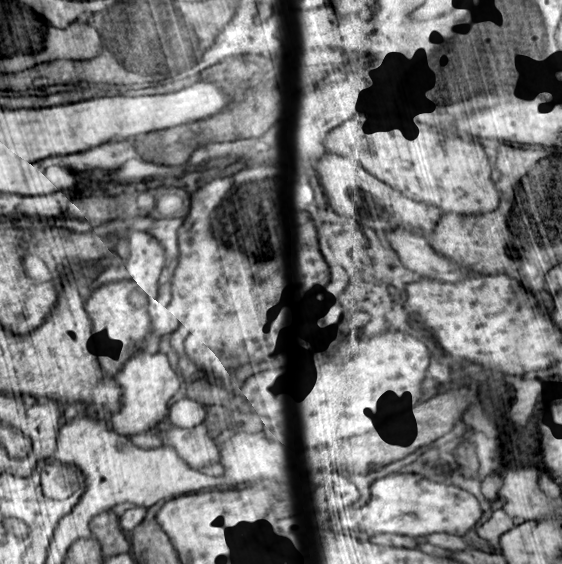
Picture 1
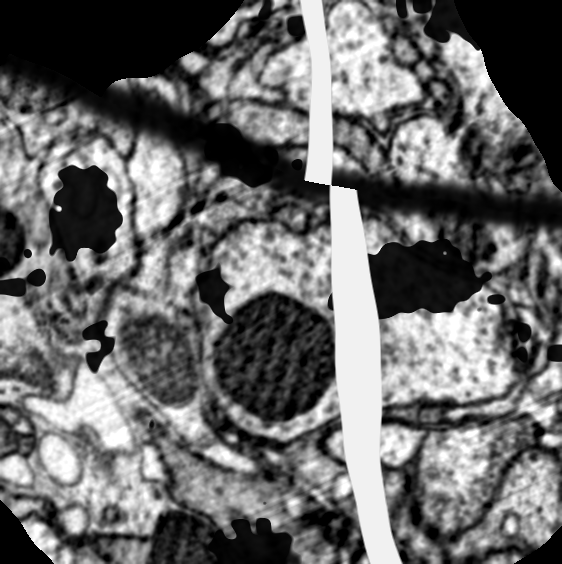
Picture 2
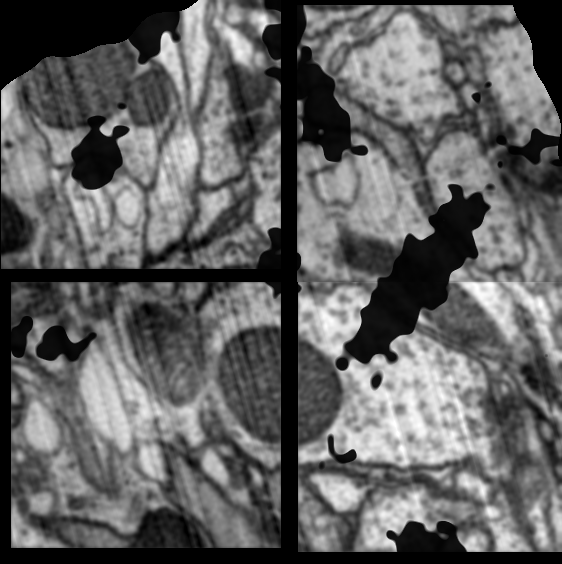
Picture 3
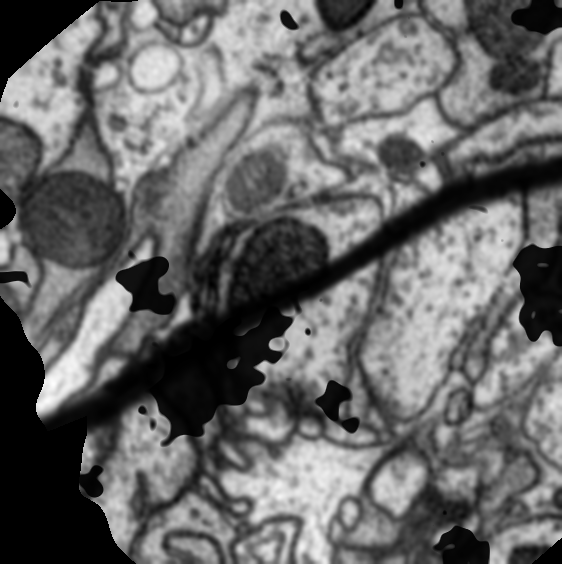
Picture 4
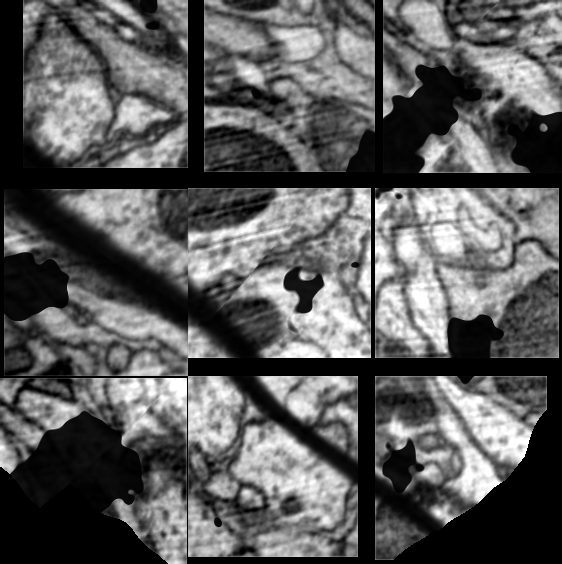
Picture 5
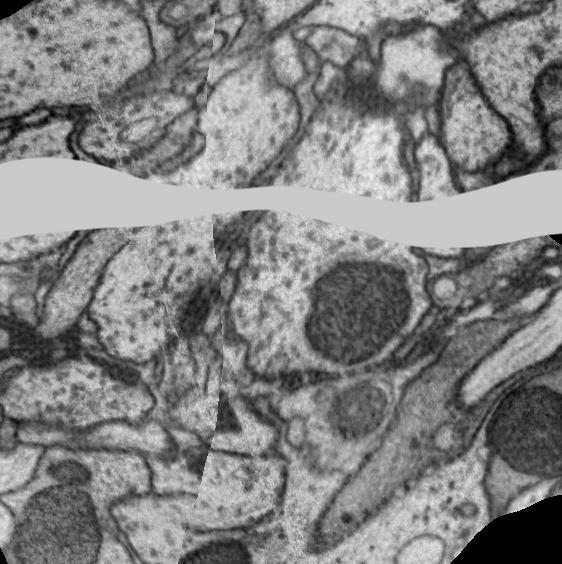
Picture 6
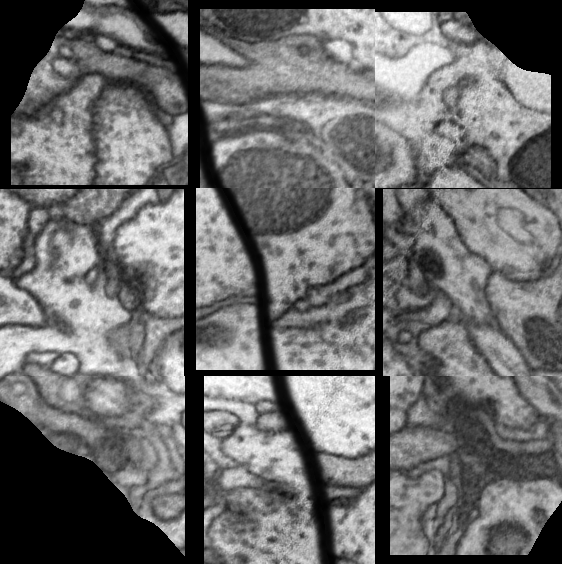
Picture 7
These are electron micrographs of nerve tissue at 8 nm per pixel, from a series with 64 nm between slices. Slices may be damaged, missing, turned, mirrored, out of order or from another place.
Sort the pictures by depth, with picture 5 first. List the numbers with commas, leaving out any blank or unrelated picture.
5, 3, 2, 7, 4, 6, 1

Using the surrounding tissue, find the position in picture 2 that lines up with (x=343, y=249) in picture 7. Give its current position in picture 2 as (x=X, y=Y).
(x=250, y=250)

